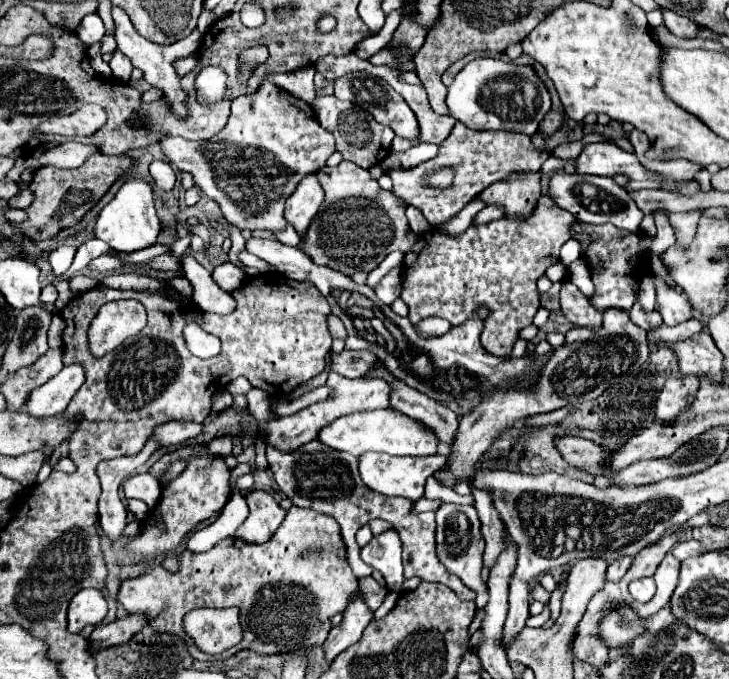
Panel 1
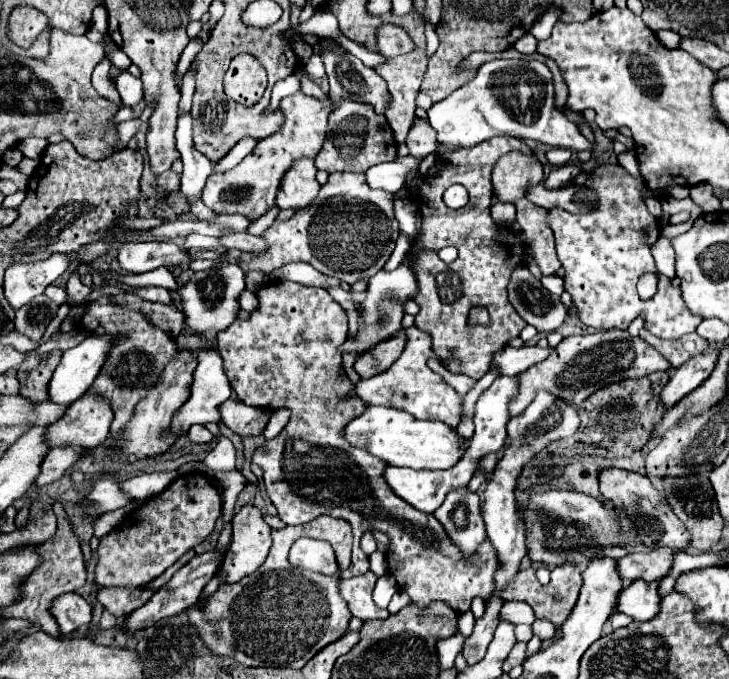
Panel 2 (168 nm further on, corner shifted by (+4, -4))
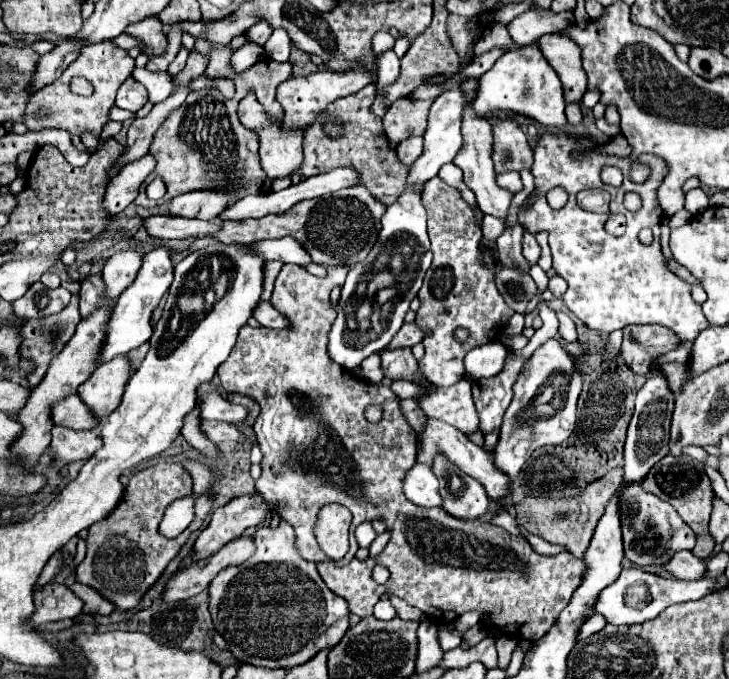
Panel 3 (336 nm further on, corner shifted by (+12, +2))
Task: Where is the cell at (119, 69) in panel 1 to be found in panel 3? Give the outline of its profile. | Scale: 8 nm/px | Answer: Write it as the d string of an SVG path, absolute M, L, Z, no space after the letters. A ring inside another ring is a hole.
M128 77L116 95L116 105L122 109L128 109L132 113L136 113L144 103L148 101L148 91L146 87L142 87L142 83L138 83L134 77Z

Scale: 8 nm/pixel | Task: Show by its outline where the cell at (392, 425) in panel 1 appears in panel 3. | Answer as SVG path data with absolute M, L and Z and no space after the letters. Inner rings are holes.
M426 419L422 431L416 435L416 447L418 447L418 453L416 453L416 461L418 463L426 463L426 465L434 465L434 459L436 455L444 455L448 457L448 461L452 465L456 465L460 471L464 471L466 475L470 475L472 479L480 481L486 489L486 493L494 499L500 499L506 495L506 491L510 491L512 483L508 481L508 477L504 477L504 473L500 473L492 459L484 453L482 447L474 445L464 433L460 433L456 427L448 425L448 423L442 423L442 421L436 421L436 419Z

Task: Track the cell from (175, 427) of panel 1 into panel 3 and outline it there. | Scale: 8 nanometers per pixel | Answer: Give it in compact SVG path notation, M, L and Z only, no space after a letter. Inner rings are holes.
M200 421L200 429L204 429L204 435L212 441L212 443L222 443L222 441L242 441L240 431L230 425L230 423L222 423L222 421Z

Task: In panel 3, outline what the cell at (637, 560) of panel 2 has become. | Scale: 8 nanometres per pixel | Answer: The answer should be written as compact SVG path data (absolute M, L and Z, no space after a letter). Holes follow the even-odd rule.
M678 551L670 557L670 561L662 565L662 569L674 575L676 579L700 579L706 571L706 565L690 551Z

